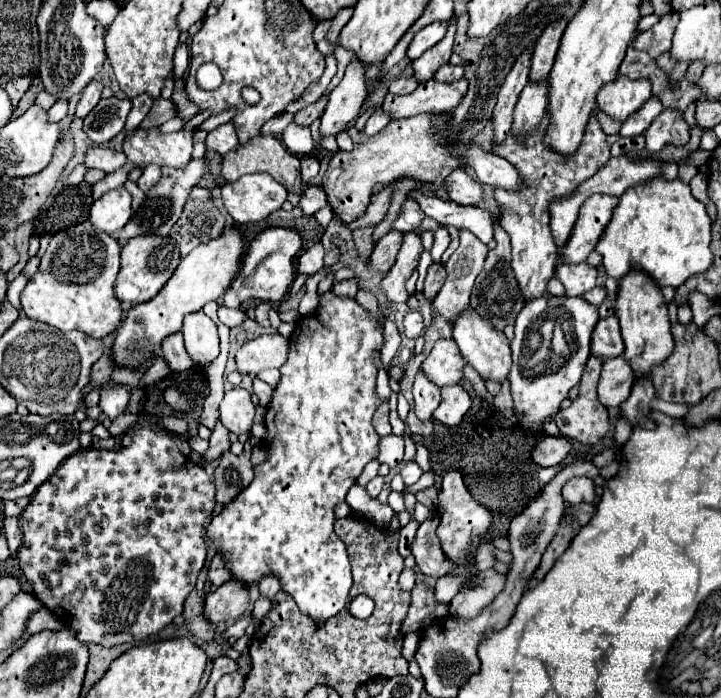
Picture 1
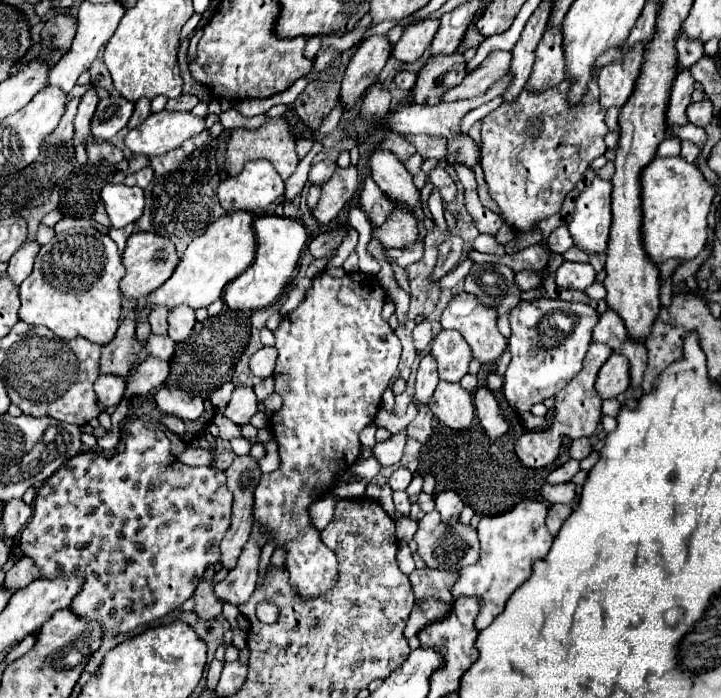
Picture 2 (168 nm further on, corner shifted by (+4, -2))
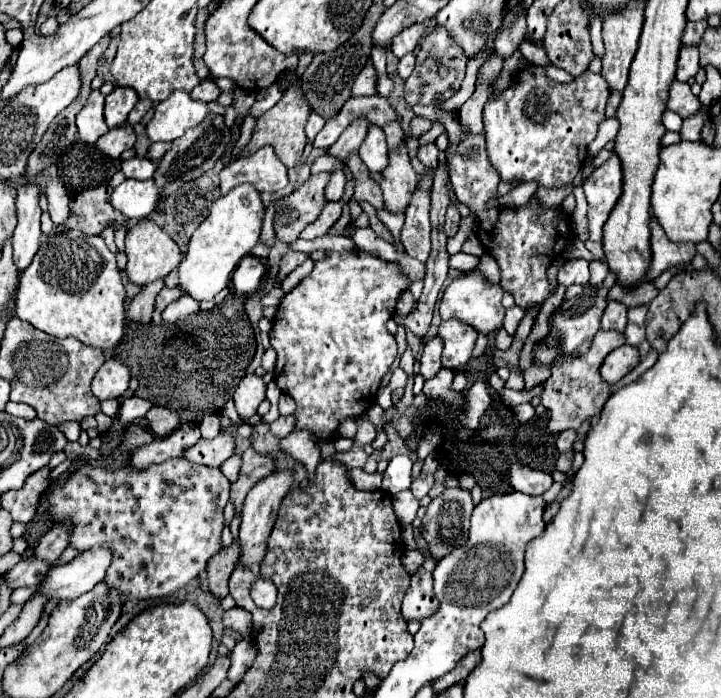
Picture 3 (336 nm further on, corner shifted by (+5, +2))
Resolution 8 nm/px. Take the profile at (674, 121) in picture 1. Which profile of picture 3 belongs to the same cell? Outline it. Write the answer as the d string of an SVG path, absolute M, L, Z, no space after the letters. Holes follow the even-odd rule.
M682 46L682 50L680 50L680 64L678 64L678 70L676 70L676 80L678 82L688 82L690 78L696 76L698 70L700 70L698 48Z

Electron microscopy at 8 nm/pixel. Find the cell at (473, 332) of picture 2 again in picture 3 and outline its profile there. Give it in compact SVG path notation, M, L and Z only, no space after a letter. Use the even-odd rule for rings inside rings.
M470 270L470 272L464 272L460 278L452 280L452 284L444 290L444 296L440 300L440 316L442 316L442 320L450 320L450 318L464 320L478 334L490 336L502 328L502 320L504 320L502 288L500 286L488 286L480 278L482 276L478 272Z

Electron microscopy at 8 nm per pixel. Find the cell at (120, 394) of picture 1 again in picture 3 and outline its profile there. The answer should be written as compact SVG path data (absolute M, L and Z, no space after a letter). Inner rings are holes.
M108 358L92 380L92 394L98 400L120 398L128 390L128 382L130 382L128 368L122 362Z

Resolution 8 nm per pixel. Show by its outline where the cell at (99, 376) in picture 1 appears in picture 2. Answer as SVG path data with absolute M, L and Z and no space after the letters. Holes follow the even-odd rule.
M127 316L121 322L115 338L107 346L103 346L101 374L127 376L137 350L139 350L139 340L135 334L135 320Z

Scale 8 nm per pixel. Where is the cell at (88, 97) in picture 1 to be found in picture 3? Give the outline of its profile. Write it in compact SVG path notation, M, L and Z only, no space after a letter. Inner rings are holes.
M92 90L86 106L76 116L76 128L78 138L84 144L94 144L104 132L108 132L108 126L104 124L104 96L98 90Z

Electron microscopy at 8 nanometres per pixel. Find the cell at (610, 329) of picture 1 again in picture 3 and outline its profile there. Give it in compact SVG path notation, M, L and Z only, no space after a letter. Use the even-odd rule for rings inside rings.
M608 302L606 310L604 310L604 316L602 316L602 330L624 332L626 312L628 312L628 308L622 302Z

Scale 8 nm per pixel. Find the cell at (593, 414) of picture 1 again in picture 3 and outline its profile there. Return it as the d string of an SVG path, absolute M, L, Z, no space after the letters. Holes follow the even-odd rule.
M600 330L594 340L590 350L584 356L574 356L568 358L560 368L552 370L552 376L544 382L544 390L542 390L542 406L546 406L546 410L550 412L550 422L546 426L546 430L550 434L559 434L574 428L578 430L582 426L582 422L590 420L594 414L598 414L602 410L602 406L606 404L610 392L608 392L608 384L600 378L600 366L604 362L604 358L614 350L620 348L624 344L624 334L620 332L604 332Z

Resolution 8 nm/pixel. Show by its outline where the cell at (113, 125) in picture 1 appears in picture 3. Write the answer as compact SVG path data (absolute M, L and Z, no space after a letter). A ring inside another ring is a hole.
M116 86L108 96L106 96L106 106L104 106L104 120L108 128L124 126L130 110L138 102L138 96L132 88L122 88Z

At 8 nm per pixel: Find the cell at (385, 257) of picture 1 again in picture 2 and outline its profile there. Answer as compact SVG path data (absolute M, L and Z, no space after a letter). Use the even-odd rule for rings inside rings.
M419 238L413 246L405 246L405 248L397 248L397 250L387 250L389 256L399 264L399 266L409 266L415 264L423 258L423 240Z

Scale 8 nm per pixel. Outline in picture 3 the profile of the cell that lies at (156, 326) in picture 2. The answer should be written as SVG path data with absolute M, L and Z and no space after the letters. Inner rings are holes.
M164 288L164 290L162 290L158 296L156 296L156 304L154 304L154 310L162 312L162 310L166 308L166 304L170 304L172 300L176 300L178 296L182 296L182 292L180 292L178 288L172 288L172 290Z

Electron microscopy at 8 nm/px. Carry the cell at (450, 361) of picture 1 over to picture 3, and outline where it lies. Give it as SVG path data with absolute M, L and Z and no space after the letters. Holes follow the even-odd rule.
M446 320L440 324L438 334L444 340L442 366L448 370L460 370L472 358L474 342L478 338L476 330L460 320Z

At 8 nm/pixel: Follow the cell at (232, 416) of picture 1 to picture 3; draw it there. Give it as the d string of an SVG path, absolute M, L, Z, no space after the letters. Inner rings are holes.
M244 376L234 390L234 404L242 418L252 418L266 396L266 386L260 376Z

